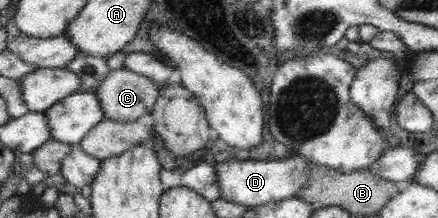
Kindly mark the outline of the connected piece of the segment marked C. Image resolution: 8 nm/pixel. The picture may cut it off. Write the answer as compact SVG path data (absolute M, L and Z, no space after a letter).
M127 67L113 69L95 87L105 119L131 122L151 115L160 90L157 83Z

